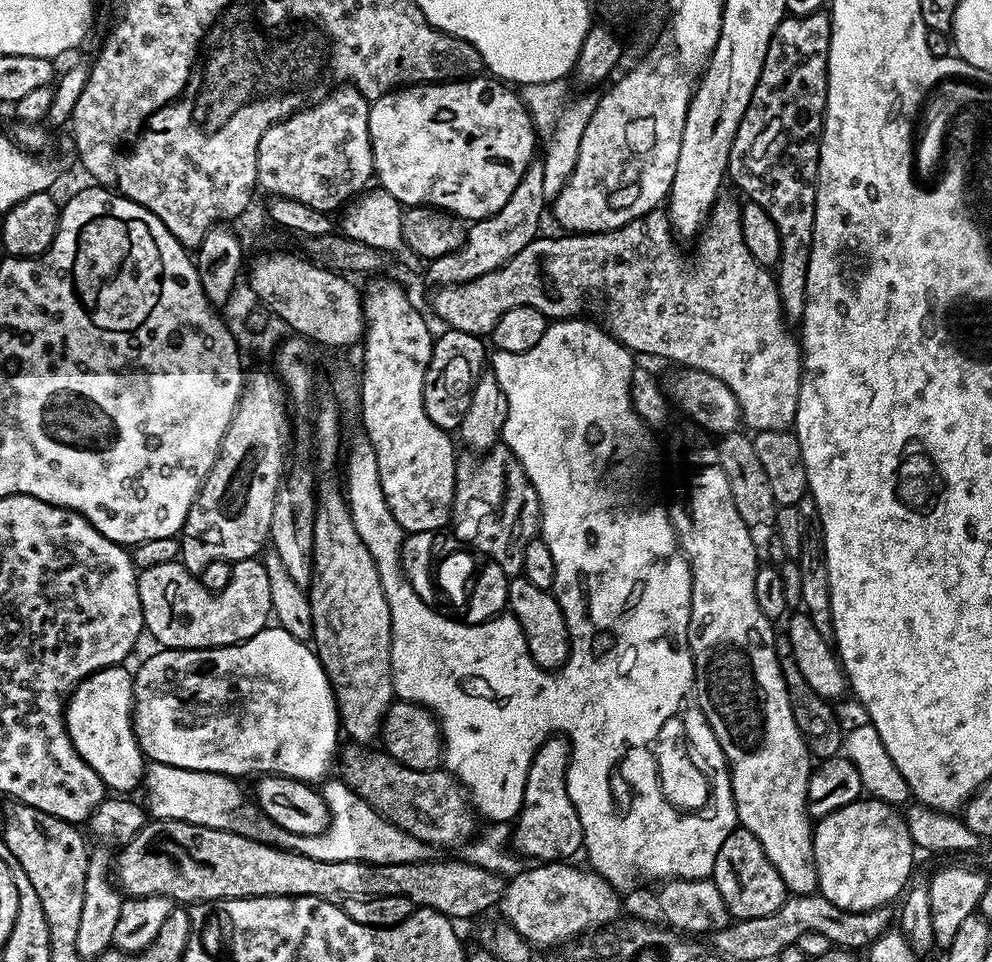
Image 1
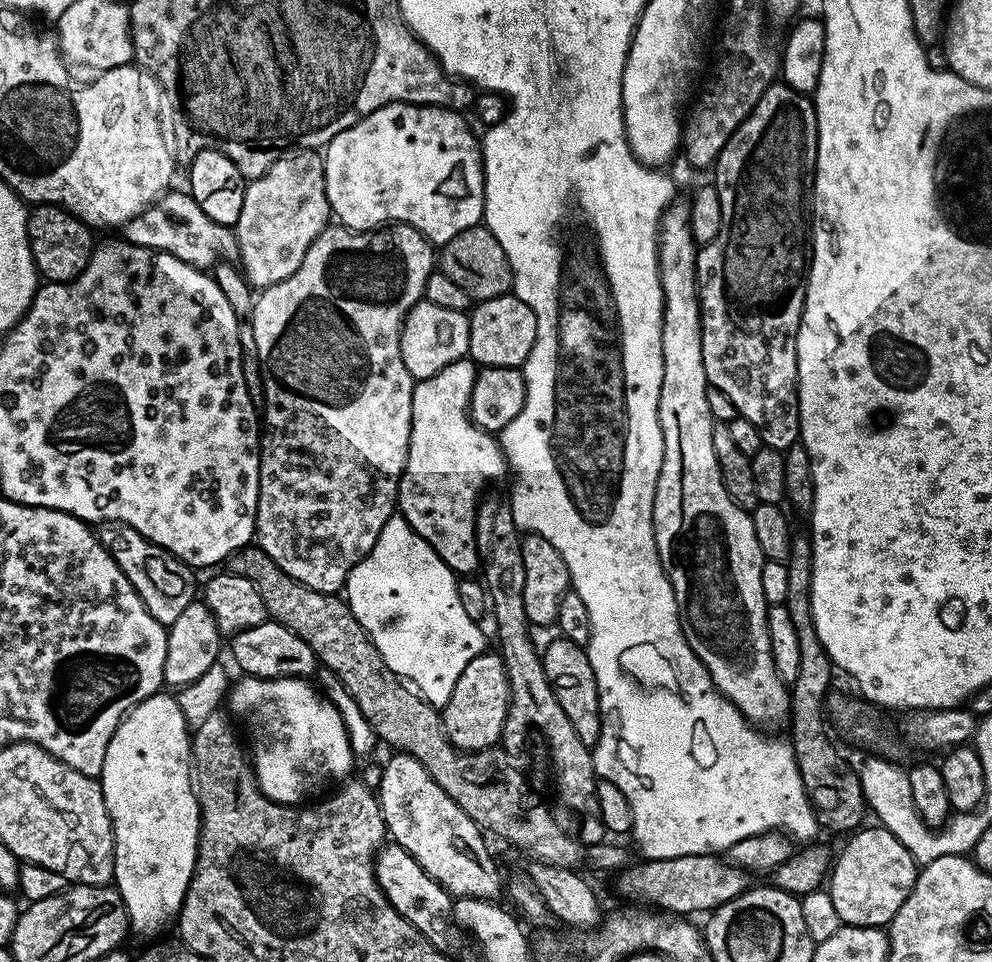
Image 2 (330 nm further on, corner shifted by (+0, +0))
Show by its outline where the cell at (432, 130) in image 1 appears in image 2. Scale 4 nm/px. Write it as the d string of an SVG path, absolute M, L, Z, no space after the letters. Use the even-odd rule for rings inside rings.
M387 104L378 110L374 110L369 116L363 116L357 124L342 130L323 149L324 177L326 178L326 198L332 208L332 216L335 217L343 227L354 228L357 232L366 232L381 226L394 224L409 224L414 226L429 244L442 246L454 238L454 234L462 234L462 230L475 228L484 219L484 162L482 159L482 148L478 143L478 136L468 129L468 124L463 120L459 111L451 108L433 108L427 104Z

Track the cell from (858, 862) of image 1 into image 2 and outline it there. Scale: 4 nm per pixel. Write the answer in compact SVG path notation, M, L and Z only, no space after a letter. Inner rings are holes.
M879 826L868 827L861 827L855 834L849 835L847 837L848 845L841 850L837 860L835 857L830 868L830 884L832 880L830 891L841 925L853 924L859 928L883 929L892 923L894 914L898 914L898 910L902 910L902 902L906 902L916 881L918 865L916 859L910 854L910 850L906 850L906 846L902 846L902 842L898 842L898 838L894 838L894 834L890 834Z

